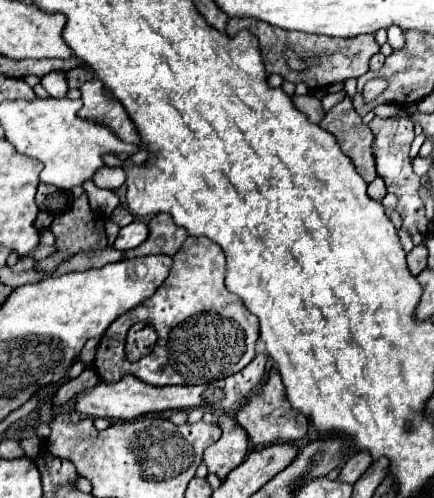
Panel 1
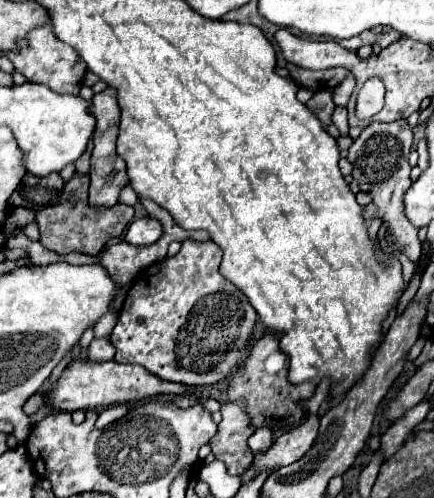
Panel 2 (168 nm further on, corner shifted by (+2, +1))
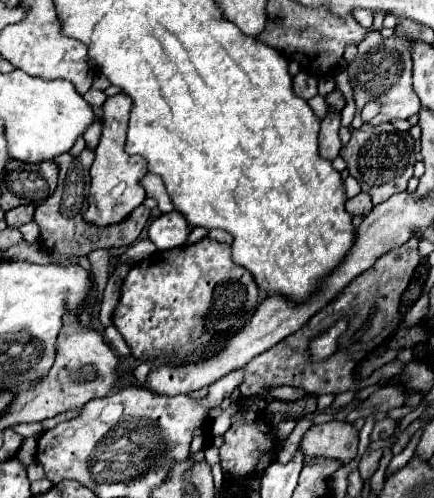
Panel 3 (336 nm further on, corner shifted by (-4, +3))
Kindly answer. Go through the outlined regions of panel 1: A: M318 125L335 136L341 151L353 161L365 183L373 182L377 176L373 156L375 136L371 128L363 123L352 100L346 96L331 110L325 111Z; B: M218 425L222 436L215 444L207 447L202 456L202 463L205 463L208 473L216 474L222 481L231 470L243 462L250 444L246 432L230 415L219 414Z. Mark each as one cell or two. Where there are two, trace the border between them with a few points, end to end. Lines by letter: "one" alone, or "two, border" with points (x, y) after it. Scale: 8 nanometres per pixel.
A: one
B: one

